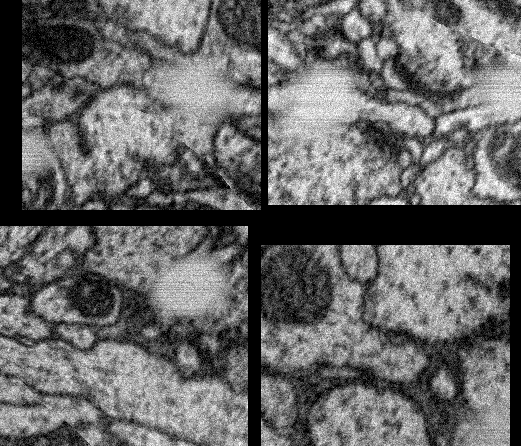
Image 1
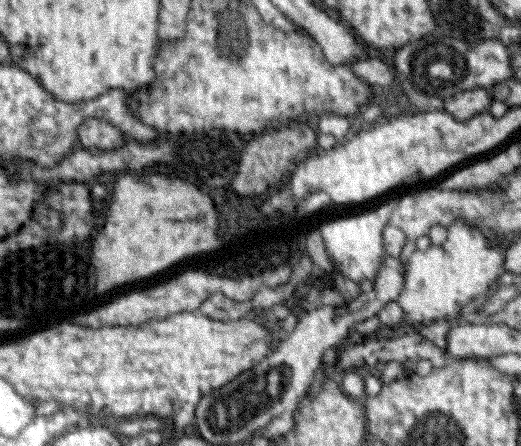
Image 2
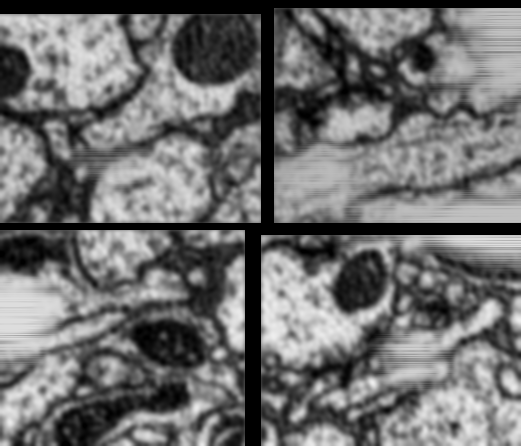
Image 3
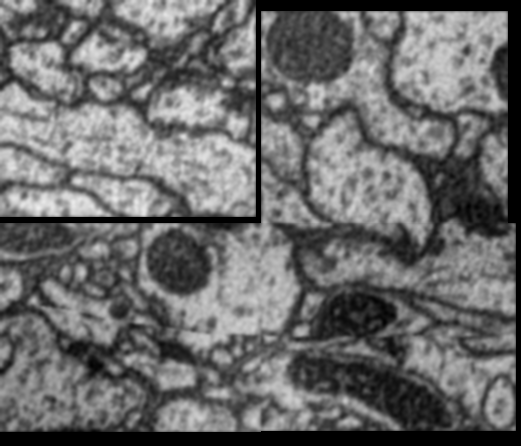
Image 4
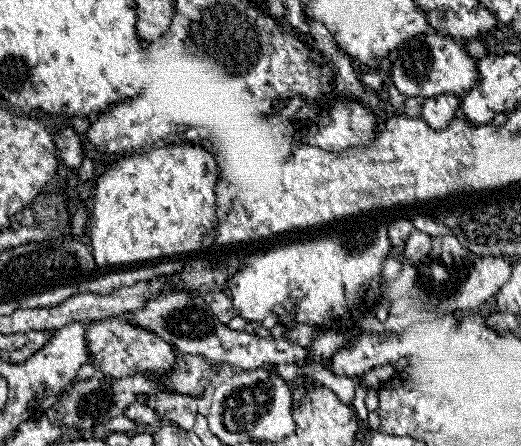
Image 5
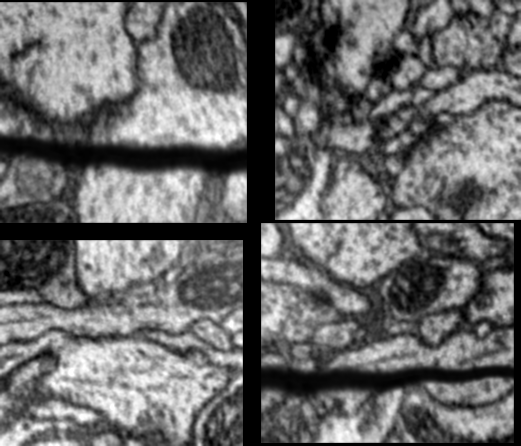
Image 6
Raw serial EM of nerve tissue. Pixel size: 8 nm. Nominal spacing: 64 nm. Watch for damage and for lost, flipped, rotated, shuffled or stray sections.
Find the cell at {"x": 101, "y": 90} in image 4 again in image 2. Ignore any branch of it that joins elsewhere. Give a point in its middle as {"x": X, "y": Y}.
{"x": 462, "y": 106}

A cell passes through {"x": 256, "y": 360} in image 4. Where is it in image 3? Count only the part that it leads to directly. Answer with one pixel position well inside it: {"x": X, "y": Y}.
{"x": 279, "y": 401}

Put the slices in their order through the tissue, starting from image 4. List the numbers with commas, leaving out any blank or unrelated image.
4, 3, 5, 1, 6, 2

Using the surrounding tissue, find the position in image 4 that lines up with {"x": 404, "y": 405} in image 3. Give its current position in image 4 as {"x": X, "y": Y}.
{"x": 100, "y": 378}

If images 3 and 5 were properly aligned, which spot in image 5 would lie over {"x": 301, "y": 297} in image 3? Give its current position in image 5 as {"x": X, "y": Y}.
{"x": 296, "y": 255}

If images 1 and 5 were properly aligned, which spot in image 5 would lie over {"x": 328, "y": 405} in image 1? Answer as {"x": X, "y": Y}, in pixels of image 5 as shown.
{"x": 196, "y": 169}

